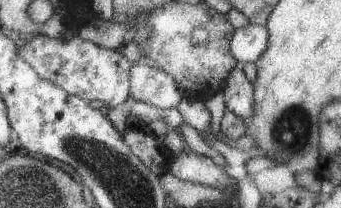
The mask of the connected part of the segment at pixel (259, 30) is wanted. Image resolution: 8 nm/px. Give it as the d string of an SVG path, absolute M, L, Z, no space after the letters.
M246 25L236 29L231 40L232 54L240 63L255 63L269 45L270 33L264 25Z

